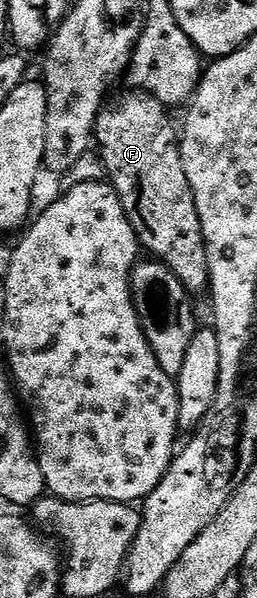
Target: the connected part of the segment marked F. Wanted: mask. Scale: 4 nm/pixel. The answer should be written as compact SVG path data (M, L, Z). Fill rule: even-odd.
M136 96L125 102L116 102L105 105L96 121L94 135L95 145L100 146L100 158L108 169L107 177L110 185L116 189L117 196L122 200L126 216L139 238L141 247L148 250L153 259L159 260L182 280L182 284L189 294L199 296L209 289L208 257L206 244L202 236L202 228L198 220L198 208L194 204L194 196L190 184L186 180L186 172L180 155L180 134L172 127L168 119L169 107L163 106L157 98L151 96Z

